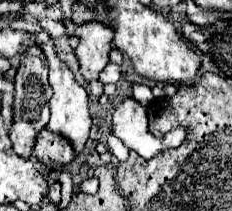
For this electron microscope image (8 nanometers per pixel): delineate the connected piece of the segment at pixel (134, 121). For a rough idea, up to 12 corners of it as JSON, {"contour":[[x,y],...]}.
{"contour":[[125,99],[113,113],[113,135],[151,159],[187,136],[178,127],[153,137],[147,109]]}

